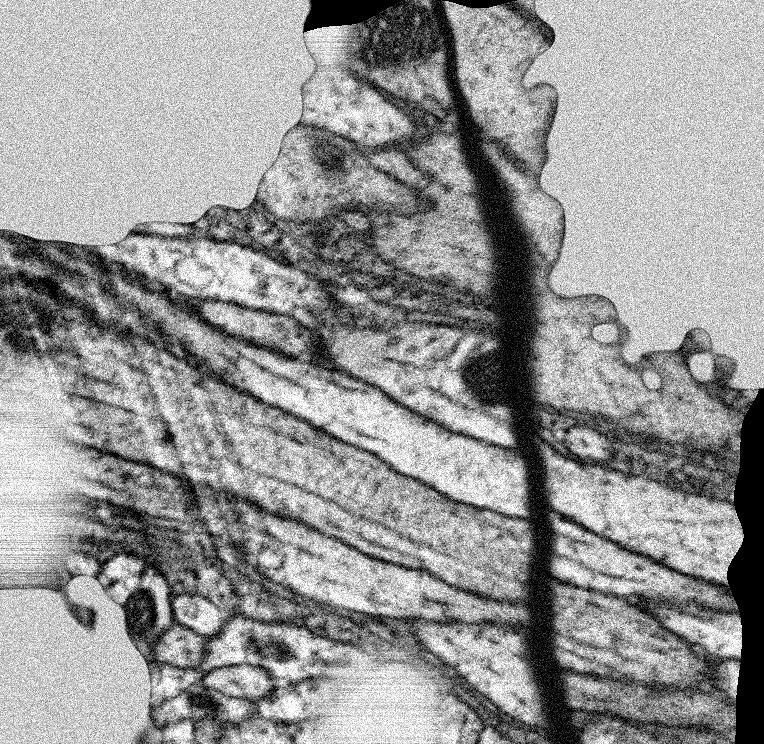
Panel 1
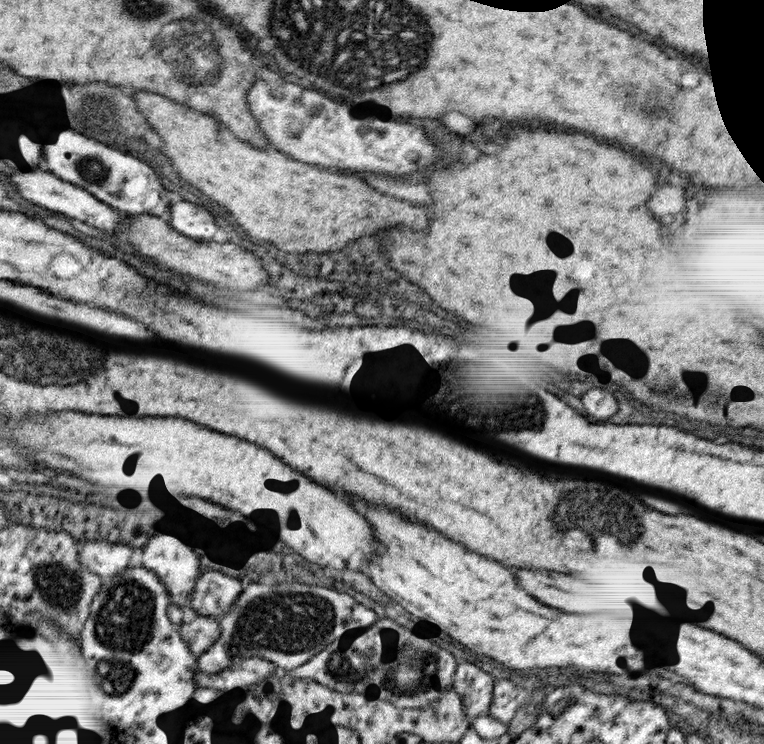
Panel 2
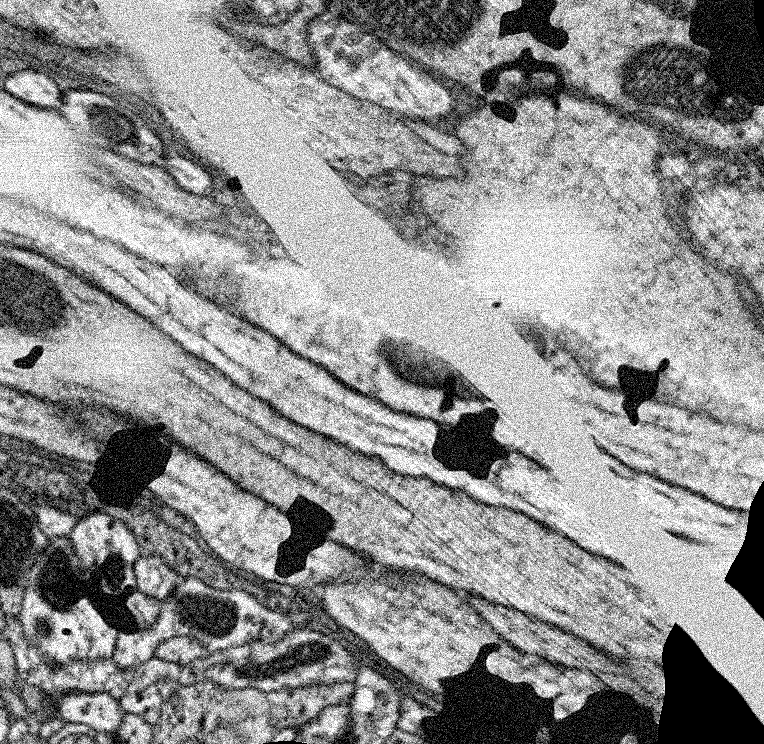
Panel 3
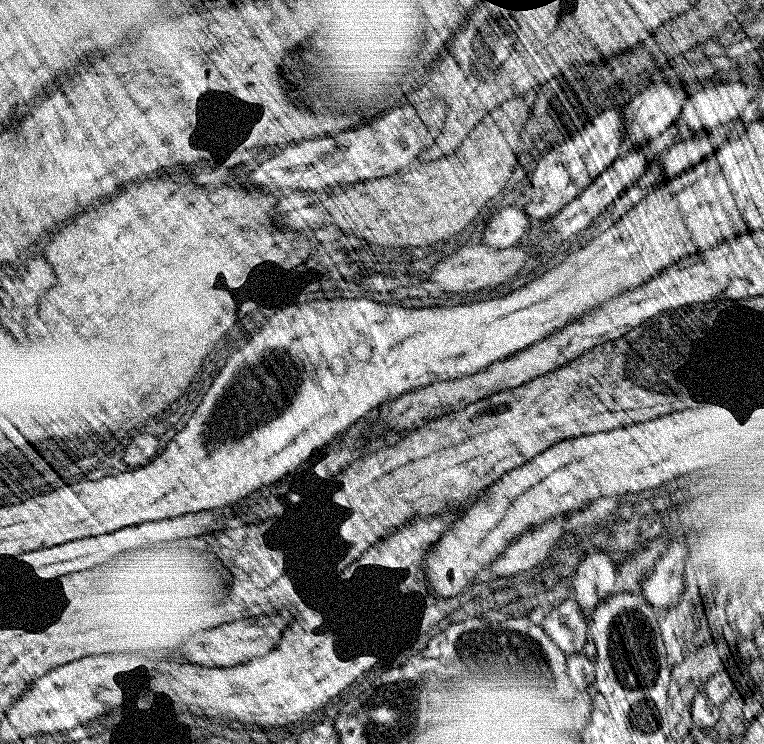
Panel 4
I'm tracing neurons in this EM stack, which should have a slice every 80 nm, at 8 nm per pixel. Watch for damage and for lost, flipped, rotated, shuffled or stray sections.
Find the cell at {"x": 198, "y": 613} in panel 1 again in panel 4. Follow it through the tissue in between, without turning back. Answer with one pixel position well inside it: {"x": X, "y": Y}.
{"x": 568, "y": 629}

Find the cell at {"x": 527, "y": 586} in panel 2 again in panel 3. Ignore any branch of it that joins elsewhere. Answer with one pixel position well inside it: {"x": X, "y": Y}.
{"x": 530, "y": 636}

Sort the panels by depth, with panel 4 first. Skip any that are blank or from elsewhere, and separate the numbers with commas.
4, 2, 3, 1

